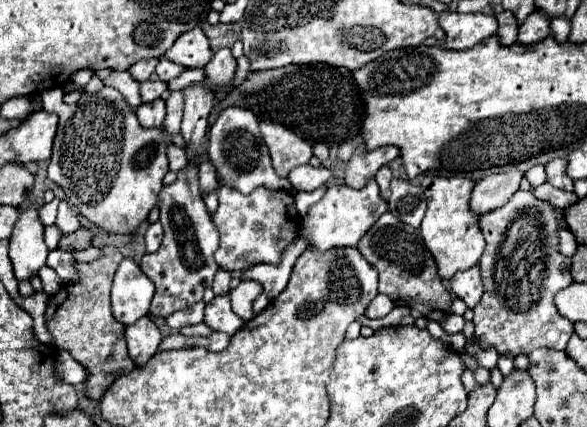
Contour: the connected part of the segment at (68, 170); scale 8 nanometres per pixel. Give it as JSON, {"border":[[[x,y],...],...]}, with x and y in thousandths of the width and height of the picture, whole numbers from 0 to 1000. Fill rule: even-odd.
{"border":[[[189,204],[162,222],[141,218],[128,246],[107,241],[104,208],[73,213],[70,227],[73,255],[101,274],[83,419],[107,438],[118,480],[172,541],[227,546],[267,480],[278,415],[288,400],[281,316],[267,302],[244,302],[210,222]]]}

